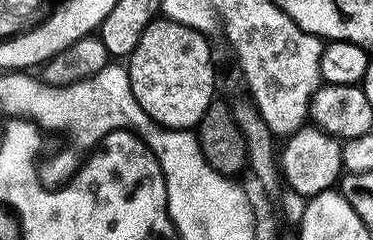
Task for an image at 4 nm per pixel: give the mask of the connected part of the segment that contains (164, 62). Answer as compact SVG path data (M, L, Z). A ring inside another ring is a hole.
M162 16L141 32L141 40L137 40L137 48L133 48L125 65L137 104L141 104L157 124L174 130L191 130L198 127L205 108L216 101L215 62L211 59L207 36Z

